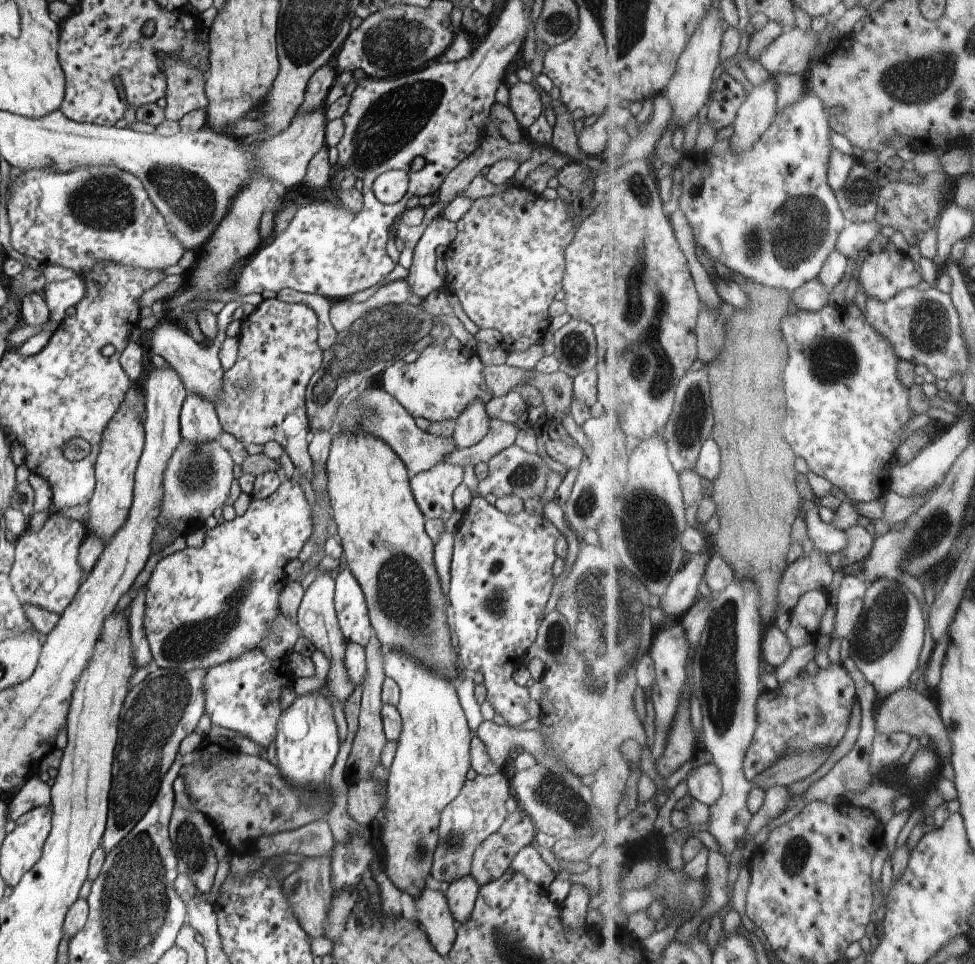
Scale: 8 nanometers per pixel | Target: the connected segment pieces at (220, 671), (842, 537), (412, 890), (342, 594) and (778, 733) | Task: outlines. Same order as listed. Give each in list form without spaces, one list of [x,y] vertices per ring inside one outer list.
[[[262,648],[244,652],[242,656],[228,660],[224,664],[219,664],[216,668],[208,669],[206,676],[204,676],[204,712],[210,718],[211,724],[218,727],[233,730],[244,734],[246,738],[260,744],[262,748],[268,748],[272,741],[275,740],[277,733],[277,722],[282,714],[282,704],[280,704],[280,692],[294,681],[294,674],[290,669],[288,663],[289,655],[285,656],[280,663],[270,660],[264,654]]]
[[[805,500],[802,508],[806,516],[809,537],[812,538],[815,548],[831,554],[846,551],[851,546],[848,531],[834,526],[833,522],[824,522],[819,514],[819,506],[818,502]]]
[[[385,649],[383,653],[385,676],[392,678],[400,689],[397,709],[402,718],[402,730],[387,775],[388,806],[381,824],[386,860],[382,866],[388,880],[414,899],[420,896],[424,884],[431,882],[440,815],[466,782],[474,736],[452,679],[434,674],[406,652]]]
[[[342,566],[333,574],[335,579],[335,609],[346,642],[365,647],[374,634],[362,587],[350,569]]]
[[[843,662],[831,663],[816,676],[798,674],[788,682],[780,682],[774,690],[762,692],[758,704],[760,726],[746,756],[748,778],[754,781],[756,776],[794,754],[812,754],[820,750],[833,752],[850,730],[856,701],[856,680]]]

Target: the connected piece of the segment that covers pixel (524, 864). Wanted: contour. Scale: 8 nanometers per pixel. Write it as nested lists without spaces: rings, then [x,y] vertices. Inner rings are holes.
[[[535,845],[522,848],[514,860],[512,866],[516,872],[524,874],[528,880],[547,888],[556,879],[556,874],[552,868],[542,859]]]

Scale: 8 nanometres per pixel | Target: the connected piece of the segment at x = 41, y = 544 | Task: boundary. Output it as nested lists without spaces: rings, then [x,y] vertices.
[[[53,511],[38,532],[23,533],[15,540],[15,559],[9,578],[22,604],[28,602],[60,615],[64,612],[85,578],[78,555],[87,534],[84,522],[66,518],[60,511]]]

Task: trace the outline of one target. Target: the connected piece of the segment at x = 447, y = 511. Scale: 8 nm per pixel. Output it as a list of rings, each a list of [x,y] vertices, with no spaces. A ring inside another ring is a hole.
[[[438,463],[426,471],[419,472],[410,481],[410,488],[420,512],[426,520],[441,519],[444,522],[454,514],[452,494],[463,483],[464,467],[460,464]]]

